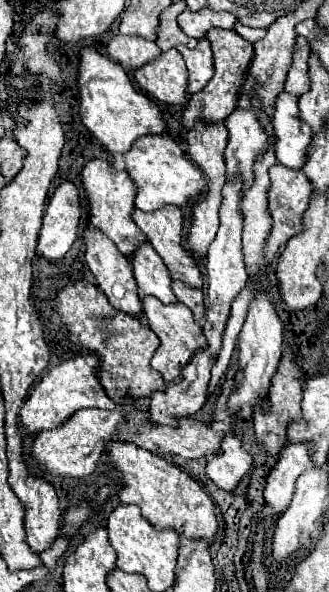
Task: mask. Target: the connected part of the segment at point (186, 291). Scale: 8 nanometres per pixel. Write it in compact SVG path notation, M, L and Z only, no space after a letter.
M173 279L171 281L171 289L173 289L175 297L193 311L195 321L197 319L203 319L203 293L201 293L201 289L195 289L191 285L185 285L179 279Z

